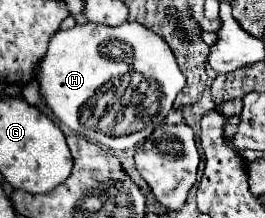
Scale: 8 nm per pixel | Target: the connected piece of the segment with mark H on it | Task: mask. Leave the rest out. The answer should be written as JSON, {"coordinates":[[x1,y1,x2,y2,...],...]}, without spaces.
{"coordinates":[[129,21,121,23,119,27,81,23,65,31,59,29,47,43,47,53,37,65,35,79,47,107,51,107,53,115,63,125,111,151,123,151,141,145,163,123,173,107,177,93,185,87,185,75,179,71,179,65,175,63,175,55,169,45,141,23]]}

